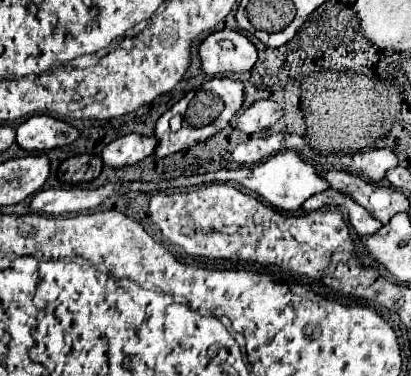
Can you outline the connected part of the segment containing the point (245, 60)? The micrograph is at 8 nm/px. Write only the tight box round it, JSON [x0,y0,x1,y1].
[199,29,257,75]

